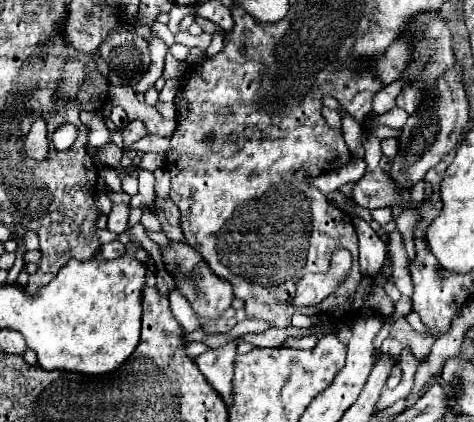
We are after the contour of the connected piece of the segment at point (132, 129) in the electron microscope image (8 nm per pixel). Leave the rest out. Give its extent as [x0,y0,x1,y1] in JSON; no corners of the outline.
[122,120,148,146]

